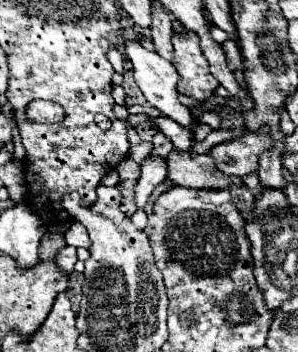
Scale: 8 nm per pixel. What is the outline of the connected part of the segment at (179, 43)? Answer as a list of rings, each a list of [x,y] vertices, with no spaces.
[[[179,31],[173,35],[173,47],[175,47],[173,65],[181,77],[177,91],[197,101],[205,101],[207,97],[211,97],[219,83],[209,71],[209,63],[201,53],[197,35]]]

